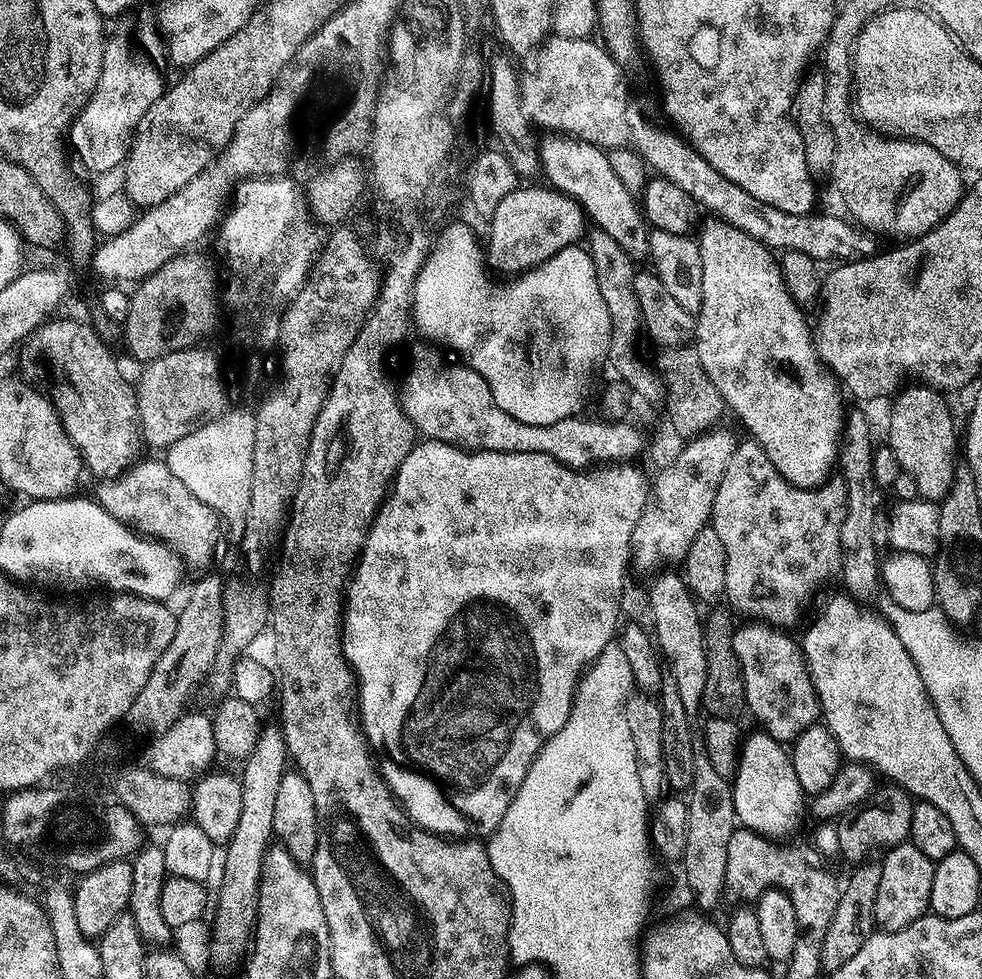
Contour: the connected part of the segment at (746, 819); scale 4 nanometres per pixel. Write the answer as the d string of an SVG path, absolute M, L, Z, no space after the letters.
M756 730L753 736L745 735L738 753L736 774L731 781L734 810L737 821L747 831L756 832L760 836L769 838L788 838L792 831L800 824L800 811L806 808L806 793L800 788L798 774L794 774L792 757L789 749L773 736L763 730Z

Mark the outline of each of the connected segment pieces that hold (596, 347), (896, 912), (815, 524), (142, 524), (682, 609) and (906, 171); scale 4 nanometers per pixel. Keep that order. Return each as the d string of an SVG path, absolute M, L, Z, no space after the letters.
M587 247L563 248L519 280L522 281L509 288L488 284L477 294L472 312L484 327L484 337L472 352L470 366L482 374L494 394L494 402L506 410L510 418L534 426L573 419L583 413L580 411L592 392L595 372L606 364L612 345L612 319L610 310L606 310L606 302L602 302L602 290L598 290L594 262Z
M911 842L895 844L882 856L882 878L878 882L878 899L874 902L876 928L897 932L929 911L930 886L934 886L935 863Z
M751 438L745 441L737 443L730 466L726 466L710 521L711 527L718 530L718 538L722 538L722 546L726 546L726 600L737 613L745 612L745 617L789 626L799 618L800 604L807 602L808 595L840 572L842 522L848 513L846 482L833 474L818 488L796 488L782 478L763 446Z
M163 459L142 460L120 476L101 479L94 493L96 503L138 532L174 545L189 569L206 567L220 536L222 540L220 518L204 502L198 502L179 478L174 478Z
M664 572L650 584L648 590L650 614L654 620L652 630L657 641L659 653L665 660L667 669L671 670L678 700L682 706L681 713L690 719L701 715L706 686L706 662L704 627L699 605L689 590L681 573Z
M860 122L855 123L849 126L848 132L836 132L836 157L830 173L831 179L836 179L836 188L848 207L847 215L857 225L865 224L860 225L865 229L873 228L876 232L893 232L896 236L904 236L900 238L924 236L932 228L937 228L959 206L960 198L966 191L966 180L964 184L960 177L963 176L961 169L951 164L942 154L938 154L934 146L920 140L885 136L875 128Z

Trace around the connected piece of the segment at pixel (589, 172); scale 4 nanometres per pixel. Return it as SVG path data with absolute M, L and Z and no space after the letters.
M575 138L556 139L560 140L552 140L548 144L548 178L551 181L548 182L551 187L557 192L571 196L583 208L585 217L595 227L606 230L606 234L610 234L610 238L614 238L614 242L618 242L618 246L622 246L622 250L626 250L626 254L630 254L633 261L640 262L640 259L647 257L649 255L648 233L650 225L644 218L637 197L630 190L626 190L626 186L622 186L622 181L619 180L618 174L614 174L614 166L610 166L608 152L585 140Z

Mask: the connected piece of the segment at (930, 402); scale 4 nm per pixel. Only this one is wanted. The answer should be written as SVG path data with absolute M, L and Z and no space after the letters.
M923 382L913 385L913 388L905 387L891 401L892 417L888 420L886 444L894 450L901 469L913 476L920 496L925 500L939 502L946 498L952 488L956 473L956 424L952 421L952 412L947 402L940 397L943 395L937 389L929 388Z

